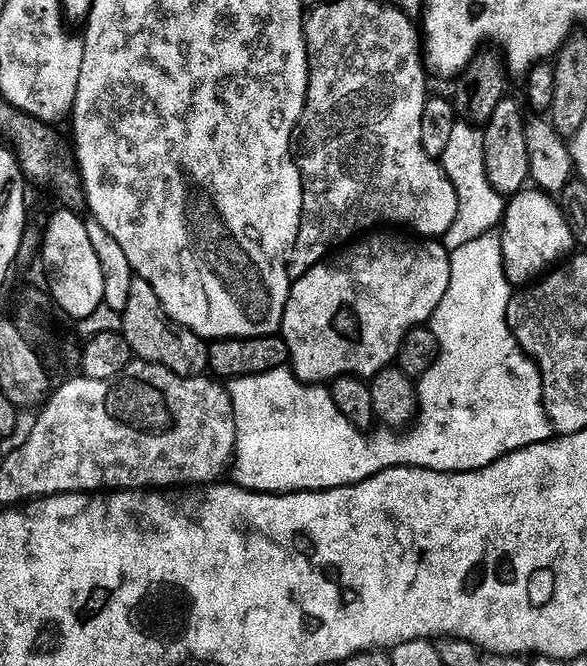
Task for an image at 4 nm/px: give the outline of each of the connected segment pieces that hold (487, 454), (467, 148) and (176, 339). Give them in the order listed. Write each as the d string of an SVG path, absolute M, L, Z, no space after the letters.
M450 272L450 286L448 292L442 298L442 302L436 307L432 315L430 327L432 336L436 340L436 360L430 370L424 376L419 377L416 389L418 411L414 416L414 423L407 430L380 430L365 434L361 429L355 428L334 406L334 398L327 387L314 384L305 384L300 380L291 367L285 366L278 370L270 370L266 374L257 376L239 376L227 385L234 422L236 423L236 449L234 451L234 463L230 468L231 479L239 487L246 488L250 492L270 492L283 494L286 492L325 492L331 488L348 488L352 484L360 484L370 477L385 472L391 468L425 468L435 472L473 472L479 468L490 466L496 460L509 456L512 452L522 450L526 446L545 444L553 439L554 429L548 421L548 415L544 409L544 379L540 377L540 367L536 361L524 353L520 343L513 336L500 336L500 304L509 307L514 295L513 285L505 288L476 288L476 286L500 286L500 276L503 272Z
M459 127L450 134L449 145L440 157L440 165L455 192L459 196L460 208L455 224L450 226L446 237L449 253L466 246L478 237L493 231L502 221L507 201L500 192L494 190L485 172L485 136L483 131L475 131L474 138L462 138Z
M133 279L128 304L120 316L122 337L129 344L133 357L158 366L166 366L179 376L203 376L209 371L208 344L192 331L171 324L153 287L145 280Z

